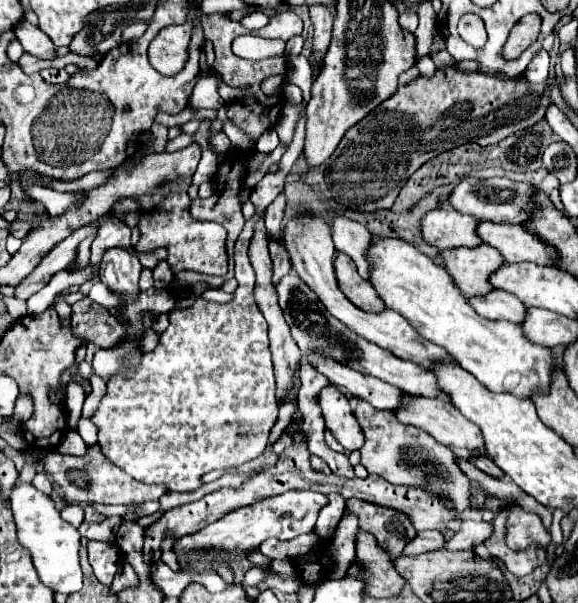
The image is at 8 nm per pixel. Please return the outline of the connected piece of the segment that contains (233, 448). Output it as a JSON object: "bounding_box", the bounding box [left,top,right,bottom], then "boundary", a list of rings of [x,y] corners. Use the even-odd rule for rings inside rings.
{"bounding_box":[91,105,305,491],"boundary":[[[305,105],[299,111],[293,141],[279,161],[277,173],[267,173],[263,181],[251,189],[251,203],[255,205],[253,217],[245,223],[243,233],[235,243],[235,279],[239,287],[231,303],[207,303],[197,299],[193,307],[175,309],[169,313],[169,327],[161,335],[159,345],[151,353],[143,353],[137,367],[125,365],[113,379],[107,381],[107,391],[99,401],[91,421],[99,433],[101,453],[117,467],[127,471],[131,477],[143,483],[167,485],[169,491],[195,491],[201,485],[201,475],[207,471],[227,471],[239,467],[265,451],[271,427],[277,421],[277,397],[275,397],[275,373],[269,351],[267,323],[261,315],[255,299],[253,285],[255,273],[247,257],[249,243],[255,235],[255,223],[265,215],[273,199],[283,191],[285,175],[289,173],[295,159],[301,155],[305,143]]]}

